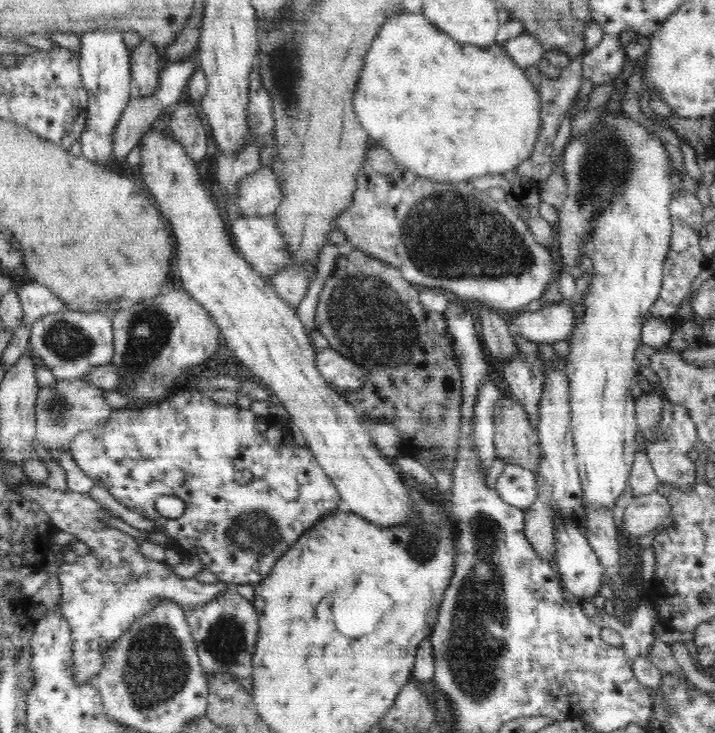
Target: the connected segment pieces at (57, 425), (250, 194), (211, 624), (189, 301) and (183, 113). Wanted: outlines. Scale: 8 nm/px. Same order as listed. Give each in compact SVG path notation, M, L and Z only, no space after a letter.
M56 379L51 385L38 389L35 404L35 435L37 442L46 449L50 459L59 463L64 451L68 453L76 434L102 425L114 411L103 395L104 389L80 379Z
M268 166L239 180L235 205L242 217L274 214L281 201L281 180Z
M232 587L230 590L226 590L224 594L216 596L214 600L202 604L202 606L184 607L183 609L190 625L192 636L196 641L197 655L205 676L232 674L238 679L251 676L253 671L252 659L259 635L259 620L253 602L248 602L246 598L242 598L235 588Z
M183 288L167 290L162 295L140 300L113 313L113 355L111 365L123 376L117 386L118 394L128 396L131 404L125 408L150 405L152 400L163 400L172 387L178 387L179 379L192 367L204 366L217 348L221 330L209 312Z
M179 101L176 110L167 118L167 126L169 135L185 148L195 164L202 161L207 153L208 136L195 107Z

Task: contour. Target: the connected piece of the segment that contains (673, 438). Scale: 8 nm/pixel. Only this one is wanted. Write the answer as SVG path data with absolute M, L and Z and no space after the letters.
M668 400L665 401L661 419L658 425L664 431L664 434L658 437L655 442L649 443L645 450L652 468L660 484L674 484L677 488L694 488L696 486L696 466L689 458L689 452L696 449L698 442L698 427L688 415L688 409L684 405L674 404Z

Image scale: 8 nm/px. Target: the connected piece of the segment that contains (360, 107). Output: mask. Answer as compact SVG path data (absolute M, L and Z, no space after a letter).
M401 10L397 15L390 16L388 20L384 21L378 36L376 36L376 41L372 42L370 50L366 52L360 78L356 83L352 107L354 107L354 113L360 125L368 132L370 138L374 138L380 146L389 150L392 158L399 166L408 167L416 174L438 182L470 180L472 177L503 175L511 171L512 168L517 167L532 154L542 124L542 121L540 121L540 97L538 91L525 75L525 69L518 66L510 58L510 55L504 51L504 48L498 44L490 47L476 47L458 43L448 34L441 32L422 13L405 13Z

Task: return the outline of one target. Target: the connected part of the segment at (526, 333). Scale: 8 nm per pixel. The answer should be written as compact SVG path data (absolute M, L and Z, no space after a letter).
M564 299L557 304L548 304L543 306L539 311L519 311L512 312L512 316L508 318L508 324L512 326L511 332L520 334L524 338L536 343L554 343L559 340L566 340L576 326L576 314L574 313L575 303Z

